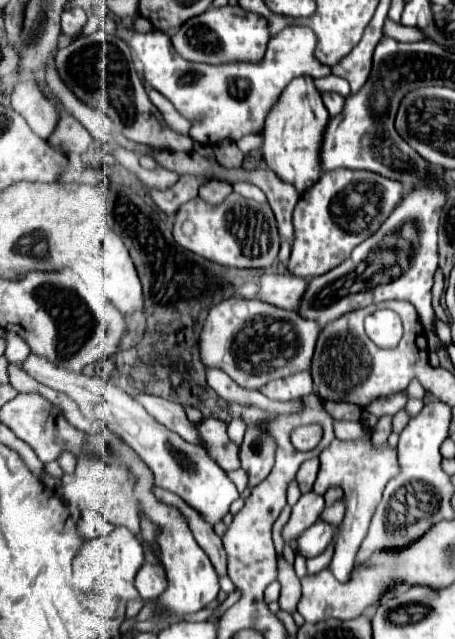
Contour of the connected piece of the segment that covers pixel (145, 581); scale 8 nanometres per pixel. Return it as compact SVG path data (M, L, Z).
M145 562L137 576L135 576L135 586L145 602L151 598L157 598L159 594L165 592L167 588L167 578L165 578L165 568L161 564L149 564Z

